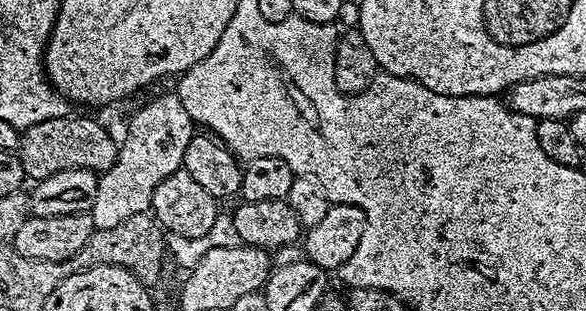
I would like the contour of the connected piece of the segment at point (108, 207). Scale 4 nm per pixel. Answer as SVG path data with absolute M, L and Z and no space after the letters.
M175 93L160 95L138 108L128 123L124 143L122 139L119 144L114 165L99 176L90 212L93 228L114 229L124 219L145 214L152 201L152 190L183 168L186 145L190 145L193 134L190 113L186 113L184 102Z

